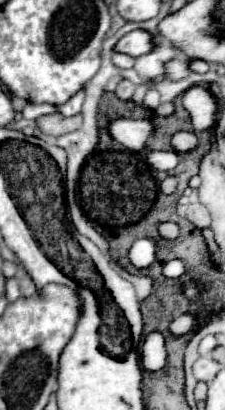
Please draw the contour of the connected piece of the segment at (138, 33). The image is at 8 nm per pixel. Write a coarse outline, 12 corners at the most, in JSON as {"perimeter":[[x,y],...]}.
{"perimeter":[[133,30],[115,44],[115,52],[141,56],[151,50],[151,34]]}

